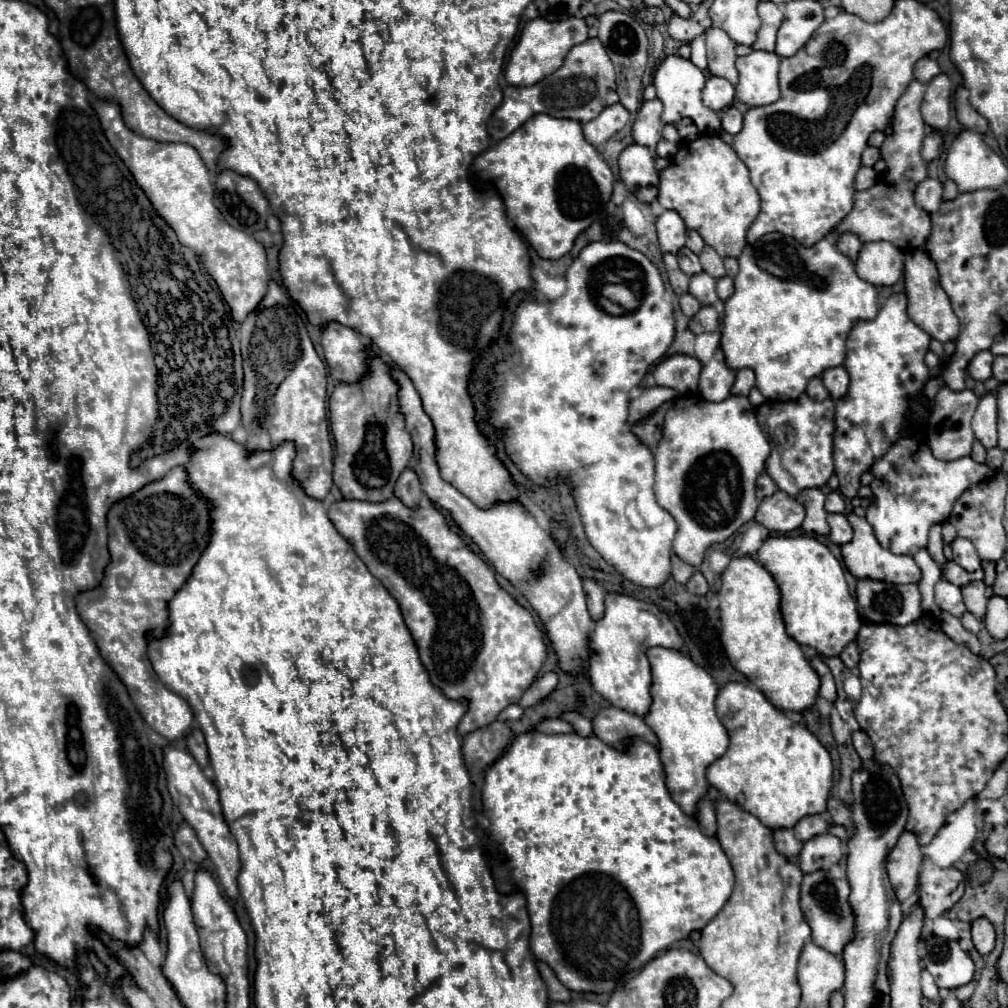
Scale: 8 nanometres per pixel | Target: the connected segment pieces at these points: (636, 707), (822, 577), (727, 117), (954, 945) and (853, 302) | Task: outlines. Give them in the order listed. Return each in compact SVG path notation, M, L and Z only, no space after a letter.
M609 593L605 599L605 615L595 623L591 635L591 649L595 655L589 659L589 679L593 689L603 695L613 707L627 713L645 717L651 707L651 665L647 659L647 649L667 647L687 653L685 639L657 605L645 603L627 595Z
M769 537L757 551L757 561L773 575L781 589L781 615L787 633L825 657L839 655L857 639L861 619L851 597L841 563L815 537Z
M727 107L723 113L721 113L721 125L723 125L723 131L731 133L731 135L737 135L741 131L741 123L743 123L743 115L739 109L735 107Z
M931 937L927 939L925 969L933 975L937 987L957 989L973 979L975 965L971 957L959 947L957 941Z
M769 233L757 243L747 245L737 261L739 273L735 277L735 293L725 301L721 349L729 369L737 371L749 367L755 371L757 389L765 399L791 401L805 391L811 377L843 365L845 343L853 325L857 321L875 319L879 313L877 289L857 277L853 261L843 257L829 239L803 247L793 237Z

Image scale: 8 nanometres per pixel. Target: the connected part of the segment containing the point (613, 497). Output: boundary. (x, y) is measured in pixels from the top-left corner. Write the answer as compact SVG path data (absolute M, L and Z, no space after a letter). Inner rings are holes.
M619 241L587 245L567 269L565 279L565 297L551 303L521 303L517 307L511 329L513 357L499 365L499 377L495 381L495 389L499 391L493 391L491 423L505 429L507 453L533 483L547 483L557 475L571 481L587 539L609 565L639 587L661 587L671 575L671 543L677 525L675 519L655 503L653 453L635 439L625 421L629 413L629 391L639 385L649 365L661 359L673 341L673 309L665 299L659 269L645 259L643 253ZM597 273L627 277L625 283L637 289L633 293L639 299L639 307L611 315L599 301L587 301L587 291L593 289L593 275ZM631 501L645 505L645 529L635 529L627 519L625 509Z

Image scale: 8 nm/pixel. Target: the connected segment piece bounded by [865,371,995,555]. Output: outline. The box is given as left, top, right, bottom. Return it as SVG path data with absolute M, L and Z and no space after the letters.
M937 371L931 375L919 393L911 397L911 407L909 407L909 425L911 425L911 435L899 437L889 451L879 457L871 465L873 481L871 481L871 505L867 509L865 519L875 531L877 541L889 549L891 553L903 553L903 555L915 555L919 549L927 547L929 539L929 529L937 523L945 523L951 515L953 503L971 487L977 483L985 483L995 477L995 471L989 465L975 463L971 457L959 457L955 461L943 461L937 459L931 453L931 447L925 439L923 427L929 423L935 397L937 393L945 387L943 375Z

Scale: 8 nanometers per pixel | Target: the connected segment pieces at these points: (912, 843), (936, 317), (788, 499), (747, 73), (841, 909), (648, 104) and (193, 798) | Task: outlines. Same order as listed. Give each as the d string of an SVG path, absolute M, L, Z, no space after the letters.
M905 831L887 857L887 873L899 903L907 901L915 893L921 861L923 853L915 835Z
M911 251L905 257L905 293L907 293L907 313L911 321L915 321L923 331L927 331L933 339L939 339L941 343L955 339L955 333L959 333L959 319L951 309L947 293L939 285L935 263L923 251Z
M775 491L771 497L765 497L759 503L759 509L755 513L755 521L765 525L771 531L793 531L803 523L805 509L799 505L791 495L783 491Z
M751 51L745 57L737 57L739 67L739 93L741 99L749 107L769 105L779 99L779 57L769 51Z
M823 871L805 875L801 883L801 909L813 931L813 943L837 957L843 957L845 945L855 937L855 913L849 903L849 893L851 887L845 879L835 879Z
M659 99L643 101L635 121L633 121L633 139L639 145L657 145L659 133L663 131L663 121L661 121L661 111L663 105Z
M169 745L165 749L165 771L167 771L169 793L175 801L175 805L179 807L181 815L185 817L187 825L193 827L193 831L197 833L197 839L201 841L201 845L205 847L209 859L213 861L213 865L217 869L217 877L219 877L227 897L231 897L231 899L239 897L237 877L241 873L241 859L239 859L239 851L237 851L237 841L235 841L233 833L229 831L227 821L223 817L217 787L203 775L203 771L195 763L195 759L189 753L177 749L175 745Z

